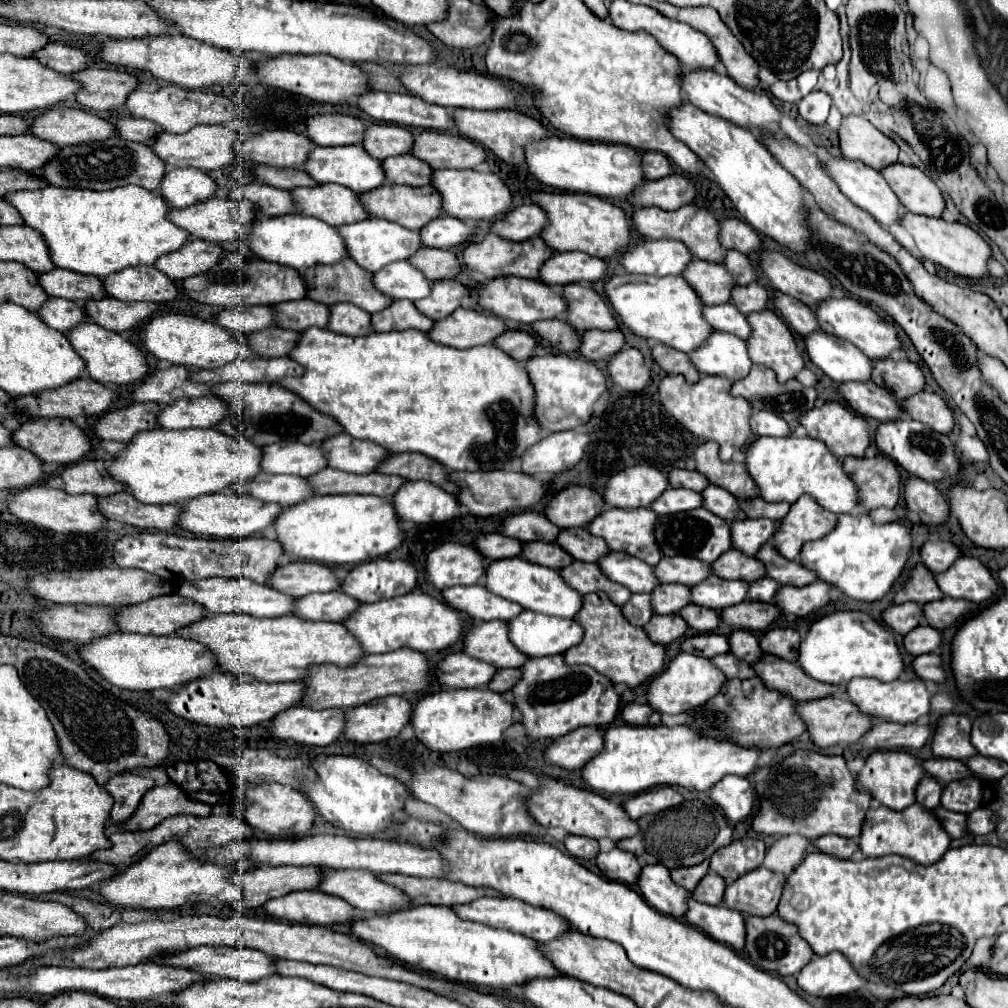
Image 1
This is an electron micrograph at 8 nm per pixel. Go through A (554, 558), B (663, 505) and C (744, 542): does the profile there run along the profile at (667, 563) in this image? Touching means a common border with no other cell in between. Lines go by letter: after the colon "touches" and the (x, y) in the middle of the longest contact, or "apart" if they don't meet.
A: apart
B: apart
C: apart

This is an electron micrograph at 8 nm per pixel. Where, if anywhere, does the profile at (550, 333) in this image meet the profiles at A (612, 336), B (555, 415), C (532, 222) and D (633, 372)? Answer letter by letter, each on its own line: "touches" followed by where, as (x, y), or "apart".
A: touches (579, 343)
B: touches (564, 353)
C: apart
D: apart

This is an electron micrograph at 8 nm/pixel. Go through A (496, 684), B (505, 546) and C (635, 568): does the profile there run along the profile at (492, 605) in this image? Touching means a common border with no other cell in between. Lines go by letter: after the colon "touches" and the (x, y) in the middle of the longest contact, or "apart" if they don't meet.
A: apart
B: apart
C: apart

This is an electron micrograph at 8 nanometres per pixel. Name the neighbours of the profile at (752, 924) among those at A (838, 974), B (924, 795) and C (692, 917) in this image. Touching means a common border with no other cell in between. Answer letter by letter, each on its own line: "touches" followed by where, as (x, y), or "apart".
A: touches (805, 965)
B: apart
C: touches (745, 935)

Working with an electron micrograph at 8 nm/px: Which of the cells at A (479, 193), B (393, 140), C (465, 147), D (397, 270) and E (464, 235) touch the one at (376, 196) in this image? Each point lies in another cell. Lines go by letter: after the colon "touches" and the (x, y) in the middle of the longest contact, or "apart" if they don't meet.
A: touches (440, 197)
B: apart
C: apart
D: apart
E: touches (429, 221)

